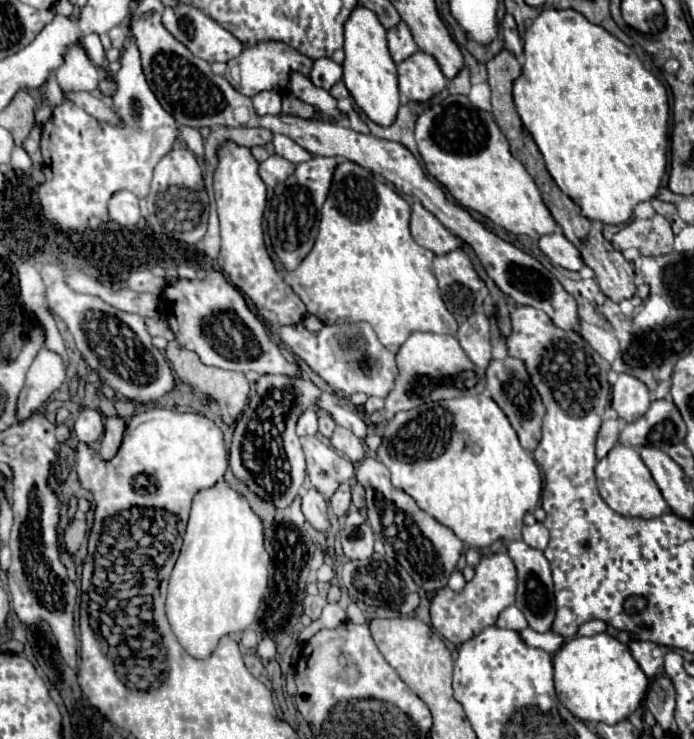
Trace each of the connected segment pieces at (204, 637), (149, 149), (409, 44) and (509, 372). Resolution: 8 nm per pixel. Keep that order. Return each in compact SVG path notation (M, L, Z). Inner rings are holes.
M225 480L197 494L165 602L171 630L189 656L205 660L215 652L223 636L243 632L253 624L269 582L267 566L263 524L249 508L249 502L231 490Z
M131 38L131 44L123 50L121 70L117 72L115 82L117 82L117 92L113 96L113 110L121 118L119 126L109 124L109 122L99 122L91 114L79 112L79 108L75 108L75 104L71 104L69 100L55 106L53 116L43 126L41 152L43 152L45 182L39 186L39 204L41 204L45 220L57 232L85 232L91 216L99 216L101 220L105 220L107 202L119 190L129 190L135 196L145 198L149 194L151 174L153 174L155 164L173 148L173 142L179 136L175 118L163 110L163 106L151 92L151 88L141 72L139 50L137 50L133 38Z
M399 22L399 26L395 26L393 30L387 32L387 40L389 40L389 52L391 52L391 58L399 64L407 58L411 58L419 46L415 44L413 36L411 36L411 30L407 28L405 22Z
M503 358L503 360L491 360L487 366L487 390L491 398L497 402L497 406L505 412L509 418L513 430L519 436L519 442L525 450L533 452L541 440L541 422L545 416L545 406L541 402L539 392L535 390L531 378L527 378L527 370L523 360L519 358Z

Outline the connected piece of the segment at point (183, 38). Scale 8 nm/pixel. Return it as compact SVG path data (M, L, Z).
M177 4L175 8L167 8L163 12L163 26L167 26L167 30L181 44L185 44L195 56L207 60L209 64L211 62L229 62L231 58L235 58L243 50L243 44L231 32L227 32L213 18L209 18L207 14L203 14L199 8L195 8L191 4Z

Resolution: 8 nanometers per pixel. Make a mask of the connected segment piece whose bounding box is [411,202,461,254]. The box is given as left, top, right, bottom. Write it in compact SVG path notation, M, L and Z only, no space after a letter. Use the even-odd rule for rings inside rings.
M421 202L413 204L411 236L419 246L431 250L433 254L447 254L461 246L459 238L451 234L429 210L425 210Z

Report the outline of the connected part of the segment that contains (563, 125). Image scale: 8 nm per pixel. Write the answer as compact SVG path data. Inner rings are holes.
M545 8L533 20L533 24L527 28L527 32L523 36L523 42L525 64L523 64L521 76L513 82L513 98L515 98L515 107L519 116L521 116L521 120L523 120L523 124L525 124L525 128L531 132L535 144L539 146L539 150L543 154L549 174L553 176L557 186L581 208L583 216L587 216L589 220L599 220L599 222L605 222L605 224L629 222L629 218L633 216L633 208L639 202L651 200L657 194L661 178L665 174L665 166L667 166L669 104L663 84L651 72L647 72L643 68L641 60L637 58L637 54L631 48L627 48L621 40L611 36L605 28L591 24L583 14L579 14L575 10L549 10L549 8Z

